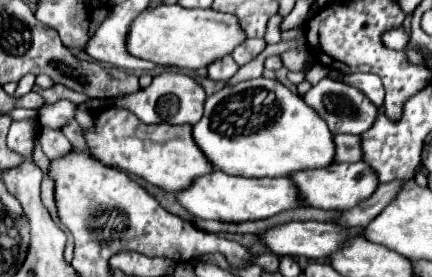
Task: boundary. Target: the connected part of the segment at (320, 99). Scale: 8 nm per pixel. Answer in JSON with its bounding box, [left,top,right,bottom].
[302,78,378,134]

